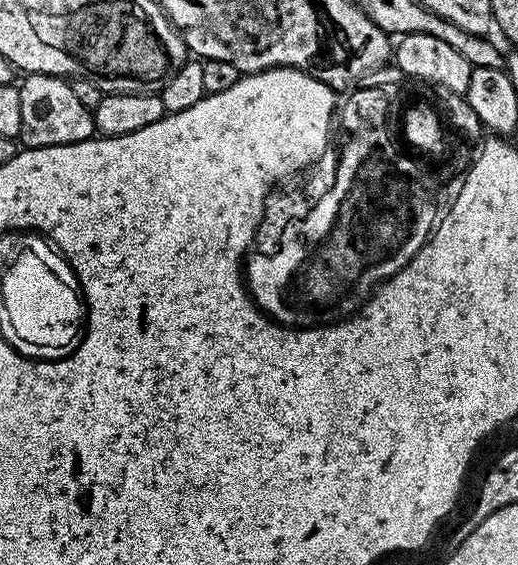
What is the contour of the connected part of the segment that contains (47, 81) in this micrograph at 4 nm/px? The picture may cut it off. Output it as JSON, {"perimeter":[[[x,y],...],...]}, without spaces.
{"perimeter":[[[29,73],[23,80],[18,85],[22,103],[22,127],[18,138],[21,146],[41,149],[93,140],[96,125],[92,122],[92,110],[82,107],[65,78],[49,73]]]}

